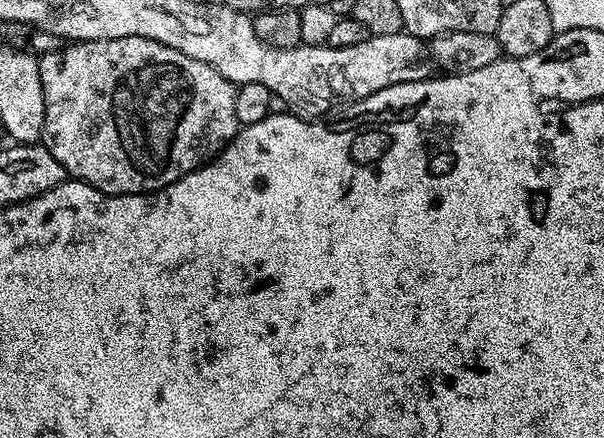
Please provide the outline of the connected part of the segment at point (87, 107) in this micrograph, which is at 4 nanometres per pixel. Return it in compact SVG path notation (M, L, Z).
M138 36L83 40L68 47L66 52L40 53L37 65L45 103L41 140L72 179L84 180L111 196L157 192L212 160L237 135L237 88L210 64Z

